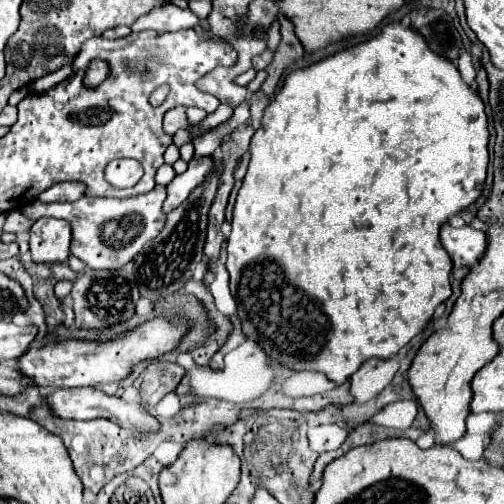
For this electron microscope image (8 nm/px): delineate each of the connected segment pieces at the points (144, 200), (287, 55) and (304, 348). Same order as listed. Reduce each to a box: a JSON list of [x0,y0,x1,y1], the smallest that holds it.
[[22,184,166,268],[262,22,304,96],[226,22,490,384]]

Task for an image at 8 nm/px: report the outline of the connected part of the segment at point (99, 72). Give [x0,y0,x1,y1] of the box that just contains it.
[84,60,108,88]

